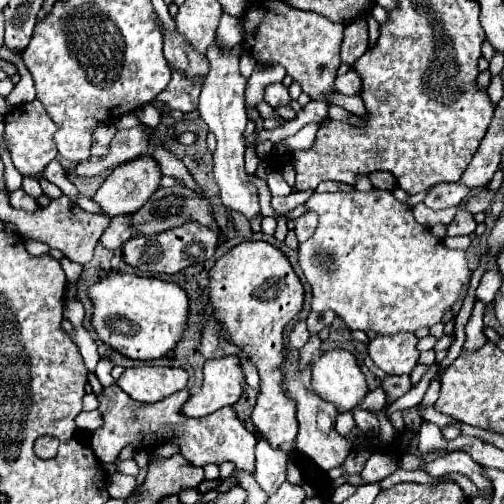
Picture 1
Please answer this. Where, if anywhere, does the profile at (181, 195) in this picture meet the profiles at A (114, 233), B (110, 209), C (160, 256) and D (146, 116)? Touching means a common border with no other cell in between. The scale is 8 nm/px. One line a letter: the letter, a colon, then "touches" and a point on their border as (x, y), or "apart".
A: touches (130, 225)
B: touches (144, 202)
C: touches (173, 228)
D: apart

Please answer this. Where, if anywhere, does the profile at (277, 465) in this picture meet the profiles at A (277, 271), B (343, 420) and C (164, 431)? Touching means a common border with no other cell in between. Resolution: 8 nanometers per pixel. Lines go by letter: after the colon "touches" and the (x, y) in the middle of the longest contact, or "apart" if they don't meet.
A: touches (272, 446)
B: apart
C: touches (254, 454)

